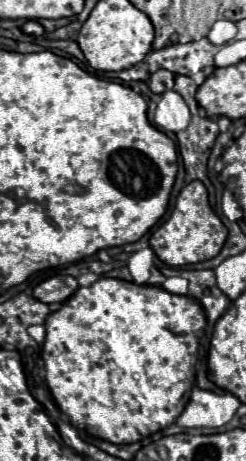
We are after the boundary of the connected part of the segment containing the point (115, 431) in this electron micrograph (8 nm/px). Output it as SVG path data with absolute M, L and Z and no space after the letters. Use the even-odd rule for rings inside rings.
M101 277L89 287L77 287L77 291L65 303L61 303L61 309L53 311L47 317L47 321L45 321L47 335L45 335L43 353L41 353L43 363L45 363L45 383L47 383L53 399L57 401L59 409L69 417L73 427L77 427L93 437L115 443L115 445L135 443L135 441L139 441L139 435L149 437L165 427L173 425L177 421L177 417L181 415L181 409L185 409L185 401L189 401L189 393L191 393L193 381L195 381L195 361L197 361L197 349L199 349L199 335L203 335L205 325L207 325L205 311L189 295L173 295L159 285L137 285L137 283L123 281L123 279Z

